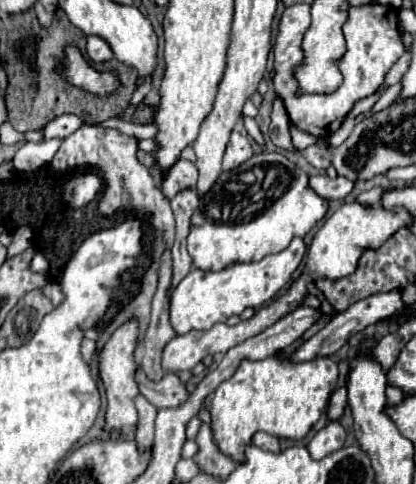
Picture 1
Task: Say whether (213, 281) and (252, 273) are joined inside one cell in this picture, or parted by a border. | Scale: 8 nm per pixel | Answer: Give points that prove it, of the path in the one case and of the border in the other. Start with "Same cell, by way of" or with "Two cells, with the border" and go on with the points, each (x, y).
Same cell, by way of (227, 274)

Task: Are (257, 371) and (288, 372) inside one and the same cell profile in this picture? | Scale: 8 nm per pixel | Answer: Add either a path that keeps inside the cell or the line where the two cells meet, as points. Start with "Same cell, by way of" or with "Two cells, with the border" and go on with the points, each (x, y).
Same cell, by way of (265, 368)

